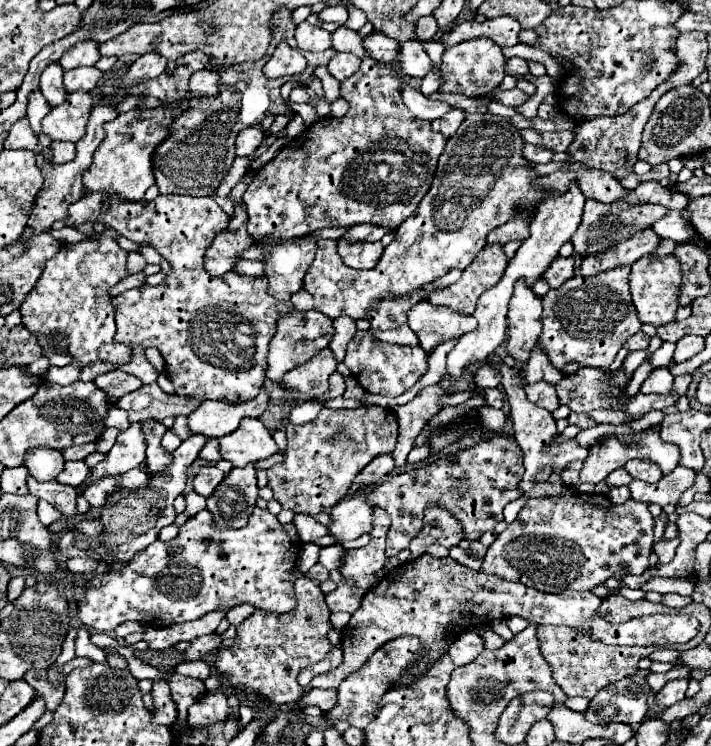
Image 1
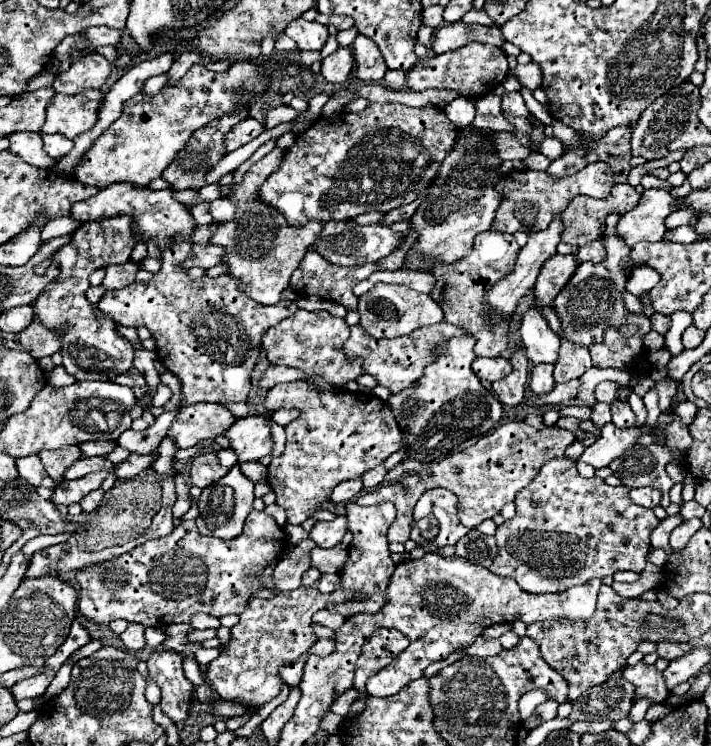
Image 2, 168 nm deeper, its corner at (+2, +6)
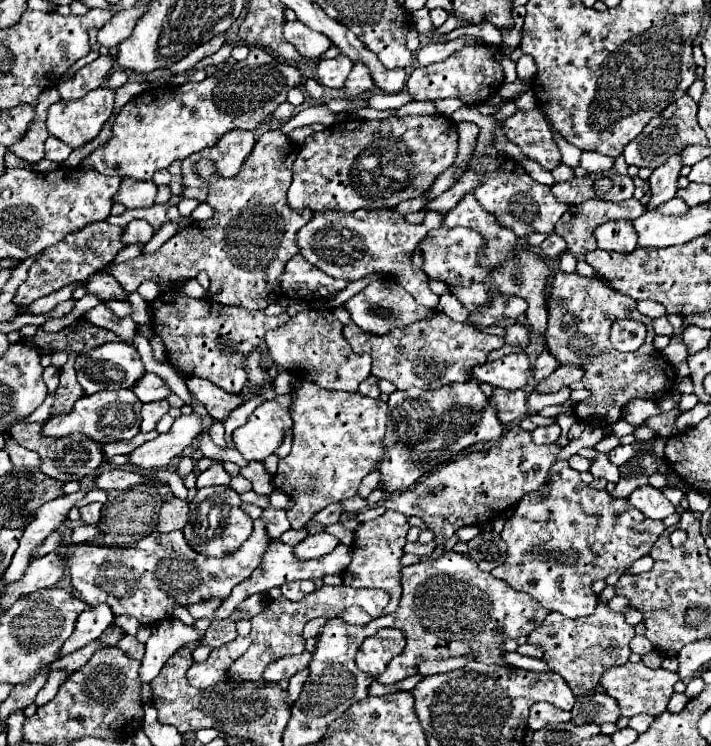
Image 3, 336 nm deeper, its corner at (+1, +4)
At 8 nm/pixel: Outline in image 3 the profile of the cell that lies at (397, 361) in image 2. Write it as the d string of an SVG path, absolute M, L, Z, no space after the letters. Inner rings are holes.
M437 313L421 323L395 329L387 335L371 335L359 331L355 323L345 325L345 339L355 353L369 353L373 359L373 375L391 381L397 389L435 389L455 381L467 381L475 365L485 363L489 351L501 349L503 339L483 333L467 323L457 323L445 313Z

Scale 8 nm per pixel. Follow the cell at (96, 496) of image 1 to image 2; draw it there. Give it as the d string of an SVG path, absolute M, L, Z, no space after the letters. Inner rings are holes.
M96 489L94 493L88 493L88 495L80 501L80 505L82 505L82 509L84 509L86 513L90 513L90 511L94 511L94 509L100 505L102 497L104 497L104 491L102 491L102 489Z

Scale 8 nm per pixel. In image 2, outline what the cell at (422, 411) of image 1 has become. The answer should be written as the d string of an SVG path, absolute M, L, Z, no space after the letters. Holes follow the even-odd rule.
M378 465L378 467L376 467L376 469L372 469L370 473L364 473L364 475L362 475L362 485L364 485L364 491L370 491L370 489L378 487L378 485L380 485L380 481L384 479L384 475L386 475L384 465Z

